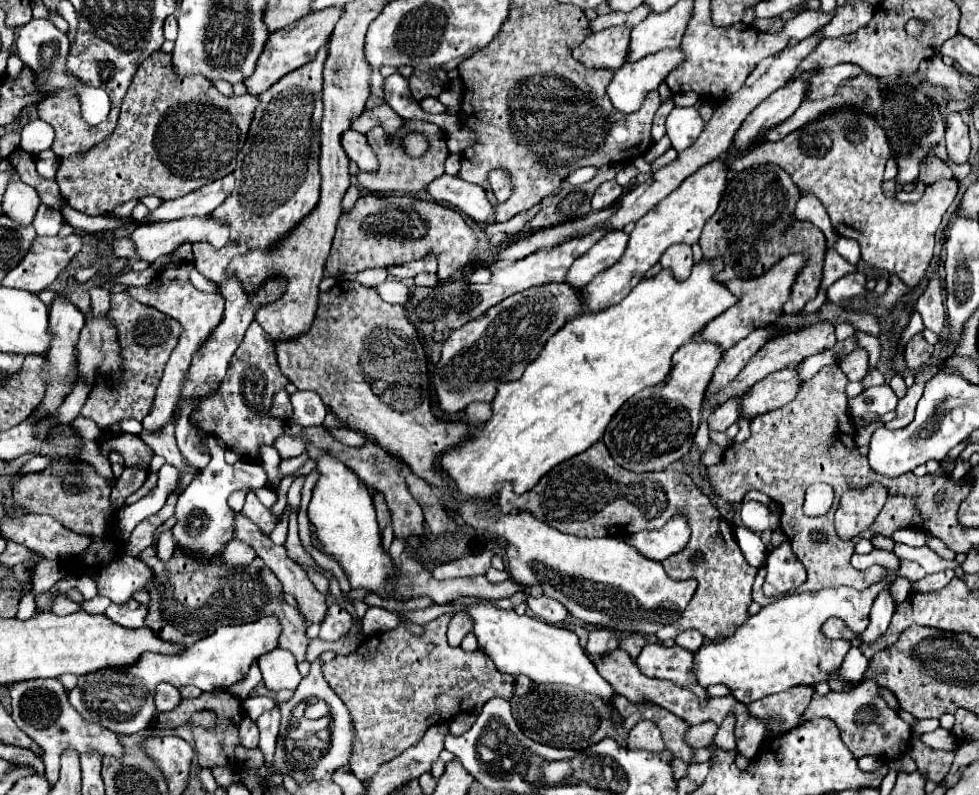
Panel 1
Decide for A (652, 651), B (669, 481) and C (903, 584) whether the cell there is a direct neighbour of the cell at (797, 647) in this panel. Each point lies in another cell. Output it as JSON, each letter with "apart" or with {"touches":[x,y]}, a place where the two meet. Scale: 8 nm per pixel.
{"A":{"touches":[695,670]},"B":{"touches":[733,633]},"C":{"touches":[896,579]}}

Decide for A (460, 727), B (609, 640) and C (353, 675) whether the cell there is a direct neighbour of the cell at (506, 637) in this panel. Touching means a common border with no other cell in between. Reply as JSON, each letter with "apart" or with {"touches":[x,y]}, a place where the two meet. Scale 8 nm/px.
{"A":"apart","B":{"touches":[587,654]},"C":{"touches":[494,664]}}

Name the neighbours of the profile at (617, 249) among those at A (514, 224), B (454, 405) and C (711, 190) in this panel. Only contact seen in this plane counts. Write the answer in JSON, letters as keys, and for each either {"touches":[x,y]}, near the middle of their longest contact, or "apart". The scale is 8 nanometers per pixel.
{"A":"apart","B":{"touches":[571,285]},"C":{"touches":[610,266]}}

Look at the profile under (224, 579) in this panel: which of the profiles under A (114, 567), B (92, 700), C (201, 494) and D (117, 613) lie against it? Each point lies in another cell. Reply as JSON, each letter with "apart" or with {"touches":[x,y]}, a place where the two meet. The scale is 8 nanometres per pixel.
{"A":{"touches":[152,569]},"B":{"touches":[233,624]},"C":{"touches":[186,557]},"D":{"touches":[146,616]}}

